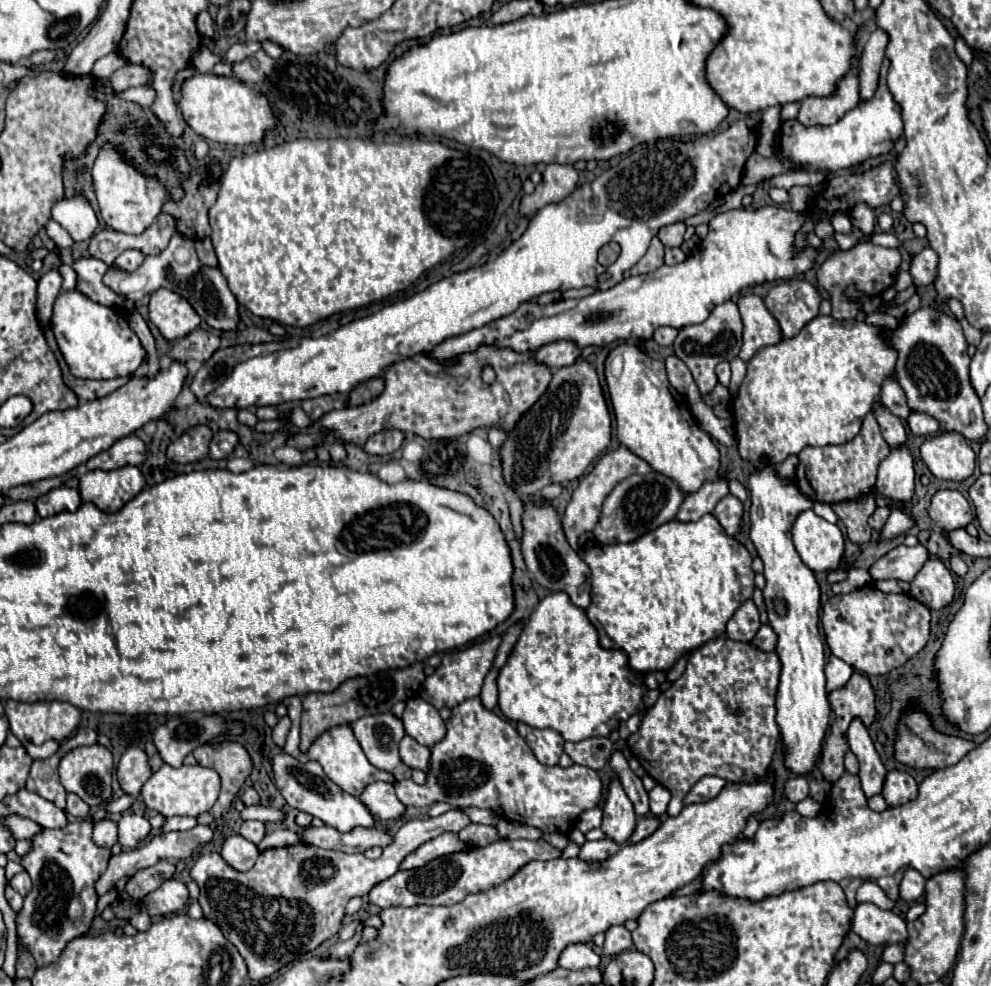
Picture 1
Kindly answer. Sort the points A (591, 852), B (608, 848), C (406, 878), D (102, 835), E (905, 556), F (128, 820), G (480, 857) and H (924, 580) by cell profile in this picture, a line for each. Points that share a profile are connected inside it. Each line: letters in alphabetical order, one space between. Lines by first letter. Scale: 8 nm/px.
A B
C G
D
E
F
H

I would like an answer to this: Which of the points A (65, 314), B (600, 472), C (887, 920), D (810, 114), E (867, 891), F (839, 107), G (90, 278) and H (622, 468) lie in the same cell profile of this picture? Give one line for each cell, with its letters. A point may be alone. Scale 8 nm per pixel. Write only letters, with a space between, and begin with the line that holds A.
A
B H
C
D F
E
G

